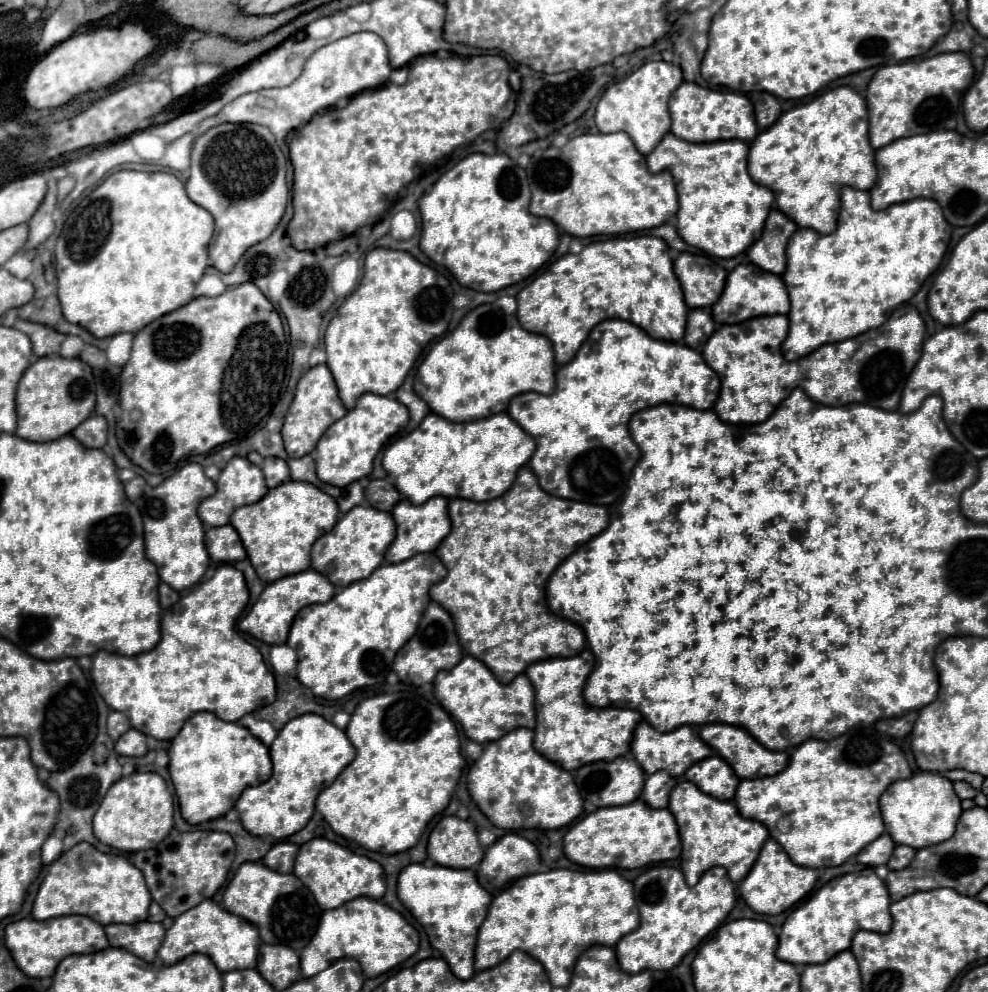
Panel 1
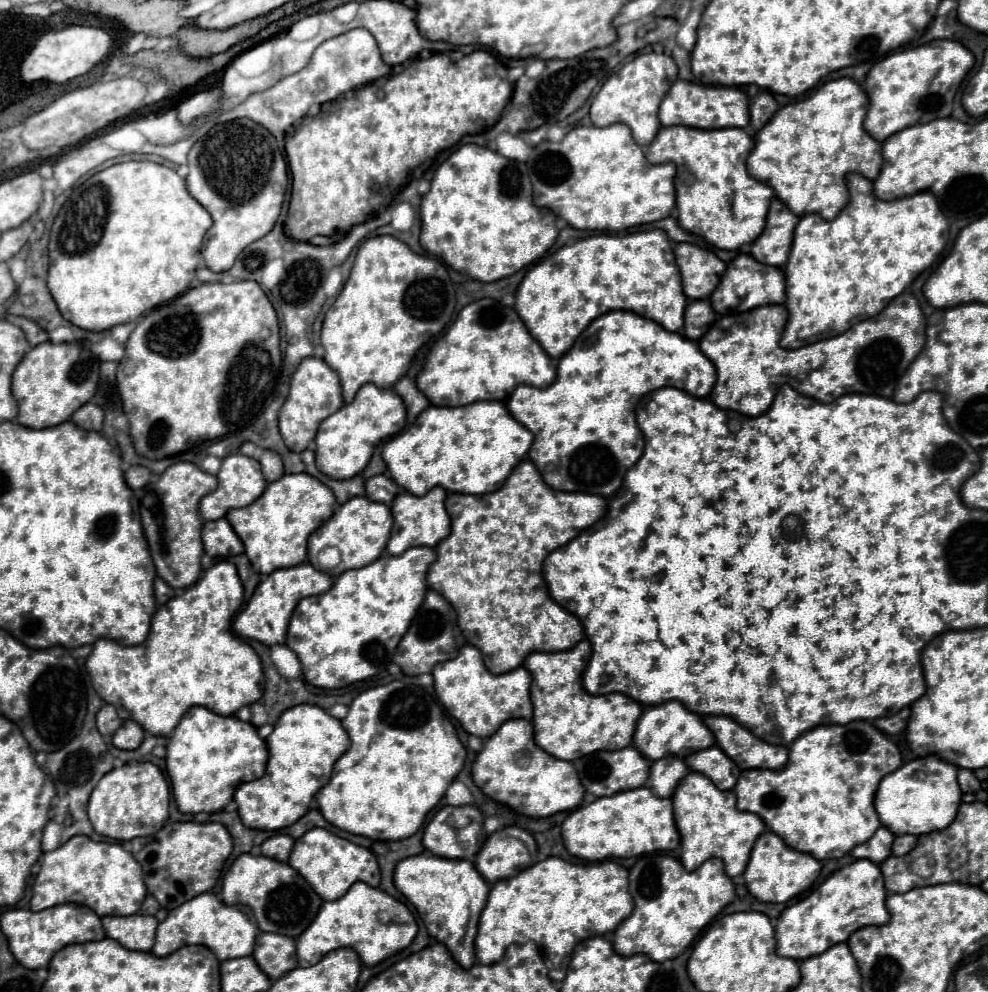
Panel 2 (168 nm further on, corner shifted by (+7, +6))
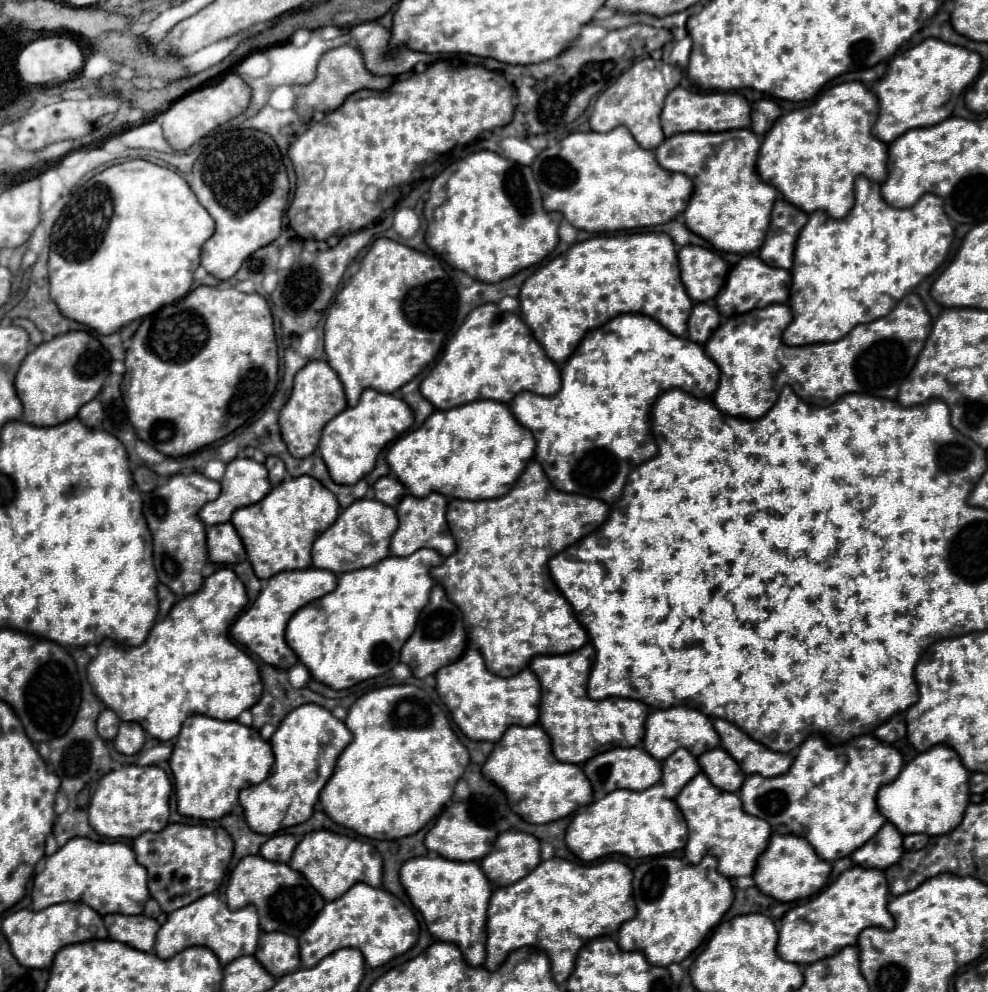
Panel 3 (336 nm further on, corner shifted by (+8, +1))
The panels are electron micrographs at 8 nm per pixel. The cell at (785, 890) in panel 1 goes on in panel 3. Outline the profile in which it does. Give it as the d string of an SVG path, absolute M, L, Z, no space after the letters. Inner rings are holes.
M773 834L767 850L759 856L753 878L763 894L773 896L779 902L793 902L821 891L828 883L830 874L831 862L821 860L805 838L795 834Z

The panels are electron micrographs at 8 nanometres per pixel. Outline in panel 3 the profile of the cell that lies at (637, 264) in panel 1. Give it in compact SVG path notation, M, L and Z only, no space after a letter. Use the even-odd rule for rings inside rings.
M643 232L643 234L615 234L615 236L593 236L585 242L573 244L565 254L549 260L533 276L529 276L519 294L521 318L533 330L535 338L545 348L547 356L563 364L573 350L579 346L589 330L603 326L607 320L625 312L643 312L659 324L663 324L671 334L683 336L687 330L687 318L693 308L693 300L687 296L679 274L679 260L673 240L663 232Z

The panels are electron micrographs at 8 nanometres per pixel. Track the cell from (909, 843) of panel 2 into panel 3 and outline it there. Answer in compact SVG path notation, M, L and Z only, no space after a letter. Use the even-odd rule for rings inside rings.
M909 834L903 840L905 850L921 850L921 846L925 846L927 842L929 842L929 836L927 834Z

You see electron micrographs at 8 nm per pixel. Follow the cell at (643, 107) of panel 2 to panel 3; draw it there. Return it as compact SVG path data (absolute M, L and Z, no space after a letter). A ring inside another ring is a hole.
M645 58L645 60L635 62L625 74L621 74L621 78L617 78L597 98L593 114L589 118L591 130L593 132L609 132L617 126L627 126L631 130L633 138L645 150L657 148L665 140L665 134L663 134L661 124L659 124L663 100L679 84L679 80L681 80L681 72L677 66L671 66L671 64L665 64L661 60L653 60L653 58Z

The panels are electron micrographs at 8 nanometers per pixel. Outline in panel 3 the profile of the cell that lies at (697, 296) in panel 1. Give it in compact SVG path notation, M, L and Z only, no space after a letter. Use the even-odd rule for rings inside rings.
M683 246L679 250L679 266L687 294L695 302L713 300L729 272L729 264L703 246Z

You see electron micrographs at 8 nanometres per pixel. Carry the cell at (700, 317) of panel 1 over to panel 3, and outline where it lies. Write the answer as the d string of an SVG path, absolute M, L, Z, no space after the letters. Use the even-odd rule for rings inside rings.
M695 304L689 316L687 336L693 342L705 344L719 324L721 324L721 314L713 304Z

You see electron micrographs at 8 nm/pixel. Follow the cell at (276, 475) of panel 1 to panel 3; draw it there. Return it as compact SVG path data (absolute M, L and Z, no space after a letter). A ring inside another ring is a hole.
M269 456L269 458L265 460L265 466L267 466L267 470L269 470L269 480L271 480L273 486L277 486L277 484L287 476L283 460L277 458L277 456Z

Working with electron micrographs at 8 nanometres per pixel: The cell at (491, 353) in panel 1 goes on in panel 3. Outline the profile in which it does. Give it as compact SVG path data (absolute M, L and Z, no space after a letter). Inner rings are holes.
M483 304L469 312L463 326L447 342L441 358L433 366L431 374L421 382L421 394L437 408L451 410L453 406L463 406L475 400L497 400L509 404L517 392L533 392L541 396L553 396L561 388L561 374L553 360L545 354L543 346L533 336L531 328L513 312L503 312L497 304Z

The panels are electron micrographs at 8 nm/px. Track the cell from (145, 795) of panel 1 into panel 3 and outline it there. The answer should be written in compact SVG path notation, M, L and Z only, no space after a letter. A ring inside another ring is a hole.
M121 766L101 778L89 806L89 824L107 838L137 838L143 832L159 832L169 818L171 782L159 766Z

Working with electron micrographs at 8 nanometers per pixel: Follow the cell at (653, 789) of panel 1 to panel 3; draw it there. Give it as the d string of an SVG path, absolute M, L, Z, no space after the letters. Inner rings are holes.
M681 748L675 750L665 762L663 762L663 778L661 784L665 786L665 796L667 798L675 798L681 788L701 772L701 766L697 762L697 758L693 754L689 754L689 750Z

